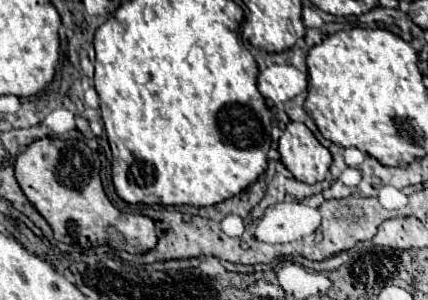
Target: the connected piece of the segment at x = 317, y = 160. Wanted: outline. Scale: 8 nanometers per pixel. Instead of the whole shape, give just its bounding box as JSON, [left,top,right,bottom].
[280,122,332,184]

